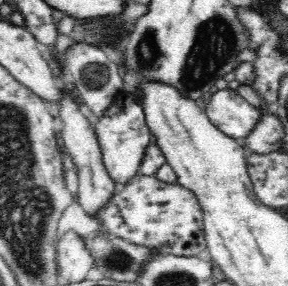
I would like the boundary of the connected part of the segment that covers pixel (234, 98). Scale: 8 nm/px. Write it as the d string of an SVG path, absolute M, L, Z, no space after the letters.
M217 90L202 105L209 120L228 137L242 141L259 123L259 108L249 104L236 90Z

